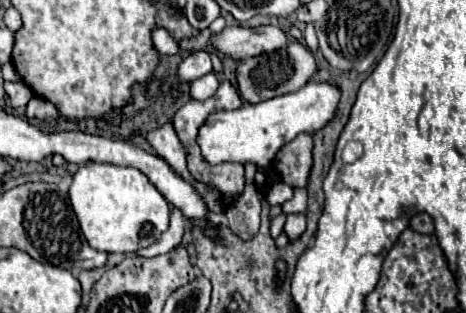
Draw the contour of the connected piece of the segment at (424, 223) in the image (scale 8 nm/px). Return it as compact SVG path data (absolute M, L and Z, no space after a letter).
M425 212L415 214L415 216L411 218L411 222L409 222L409 228L417 230L417 232L421 232L421 234L433 234L433 232L435 232L431 216L429 216L429 214L425 214Z

